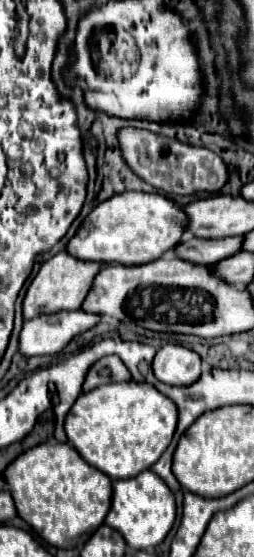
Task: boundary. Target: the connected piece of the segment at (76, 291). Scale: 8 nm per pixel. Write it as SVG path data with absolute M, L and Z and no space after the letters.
M69 252L55 254L51 260L47 260L41 266L39 274L35 276L31 286L27 288L27 294L25 294L25 300L23 300L23 318L29 320L29 318L49 314L49 312L81 308L81 302L89 294L89 290L93 286L93 280L95 280L95 276L99 274L101 268L103 268L101 262L79 260L79 258L71 256Z

